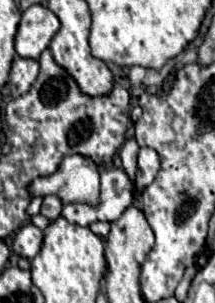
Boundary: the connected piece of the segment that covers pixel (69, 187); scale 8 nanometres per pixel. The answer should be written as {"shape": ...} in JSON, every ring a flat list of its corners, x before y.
{"shape":[[67,156,59,170,47,178,35,178,29,184,31,196,57,194,63,204,99,202,99,170,91,158,85,156]]}

